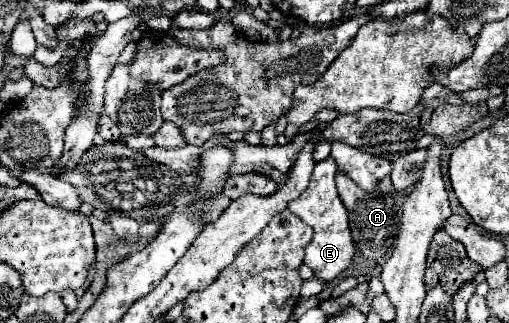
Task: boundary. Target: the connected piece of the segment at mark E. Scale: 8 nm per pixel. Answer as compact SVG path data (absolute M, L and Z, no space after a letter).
M326 157L324 161L318 161L310 179L310 185L306 191L292 203L288 203L288 211L298 215L304 223L308 223L314 229L314 239L306 245L306 257L304 263L314 269L314 275L322 281L332 281L336 275L340 275L354 257L354 245L350 237L348 227L348 213L336 193L334 175L338 167L332 157Z

